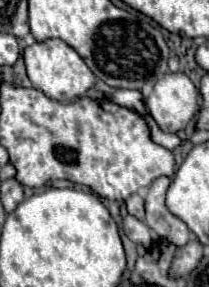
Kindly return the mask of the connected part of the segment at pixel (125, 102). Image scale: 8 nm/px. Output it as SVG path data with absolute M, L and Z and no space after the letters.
M115 90L109 98L113 102L117 102L119 106L125 106L139 114L145 114L145 102L143 102L143 96L139 90Z

